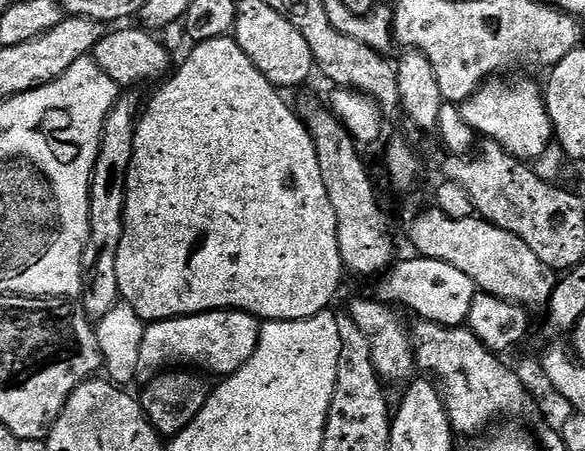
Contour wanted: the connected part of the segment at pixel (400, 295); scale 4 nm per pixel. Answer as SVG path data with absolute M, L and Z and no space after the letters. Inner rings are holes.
M413 257L395 262L390 270L377 280L376 299L384 304L403 303L410 311L415 311L418 319L427 319L430 323L439 323L445 327L461 327L467 322L469 310L476 288L468 273L460 273L453 265L435 259Z

